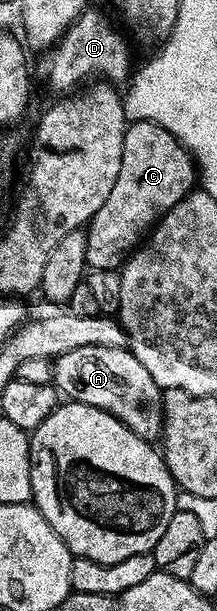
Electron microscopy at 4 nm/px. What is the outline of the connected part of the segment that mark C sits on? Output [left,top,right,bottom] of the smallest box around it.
[86,120,198,270]

